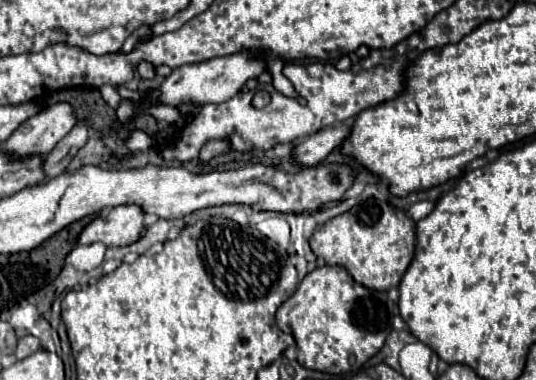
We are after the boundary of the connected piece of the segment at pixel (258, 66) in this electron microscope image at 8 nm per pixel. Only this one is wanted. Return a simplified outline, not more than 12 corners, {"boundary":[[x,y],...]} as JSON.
{"boundary":[[224,55],[176,67],[160,103],[222,103],[268,59]]}

